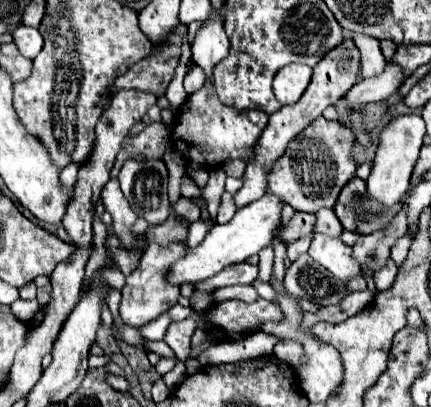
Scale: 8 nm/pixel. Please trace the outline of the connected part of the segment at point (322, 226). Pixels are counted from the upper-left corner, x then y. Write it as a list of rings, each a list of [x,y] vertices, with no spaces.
[[[320,210],[320,212],[316,212],[316,228],[314,228],[314,232],[316,234],[326,234],[326,236],[332,236],[332,238],[338,238],[340,234],[342,234],[342,224],[340,224],[340,220],[336,218],[336,214],[334,214],[334,210]]]

